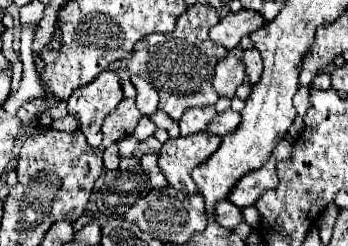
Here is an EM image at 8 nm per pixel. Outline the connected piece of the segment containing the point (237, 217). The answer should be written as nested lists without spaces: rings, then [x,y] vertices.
[[[223,199],[215,207],[215,217],[217,217],[219,225],[233,229],[243,221],[243,211],[241,211],[241,207],[237,207],[237,205],[229,203],[227,199]]]

